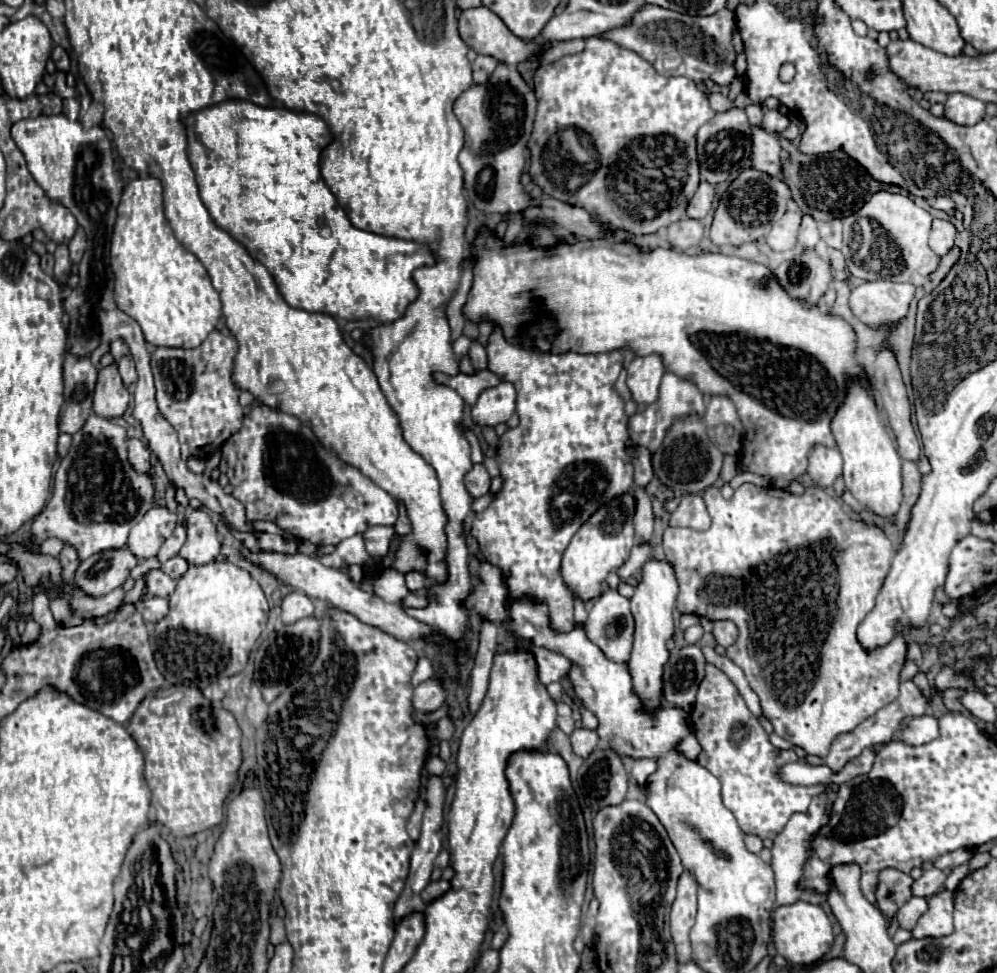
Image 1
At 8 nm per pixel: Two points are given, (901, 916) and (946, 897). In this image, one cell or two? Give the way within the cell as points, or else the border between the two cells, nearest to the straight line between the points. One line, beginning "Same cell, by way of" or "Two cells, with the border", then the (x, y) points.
Two cells, with the border (911, 931), (916, 926), (918, 919), (920, 919), (920, 917), (926, 912), (927, 900)

